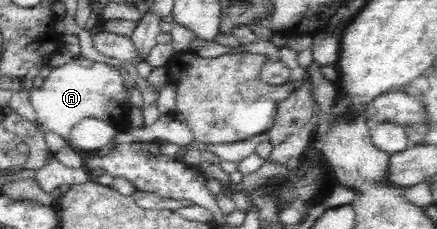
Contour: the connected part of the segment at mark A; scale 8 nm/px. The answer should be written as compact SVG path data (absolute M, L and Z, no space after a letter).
M77 56L69 62L53 66L41 88L31 90L29 102L38 122L45 128L69 140L70 130L81 119L91 117L117 128L128 125L132 104L123 77L115 67Z

